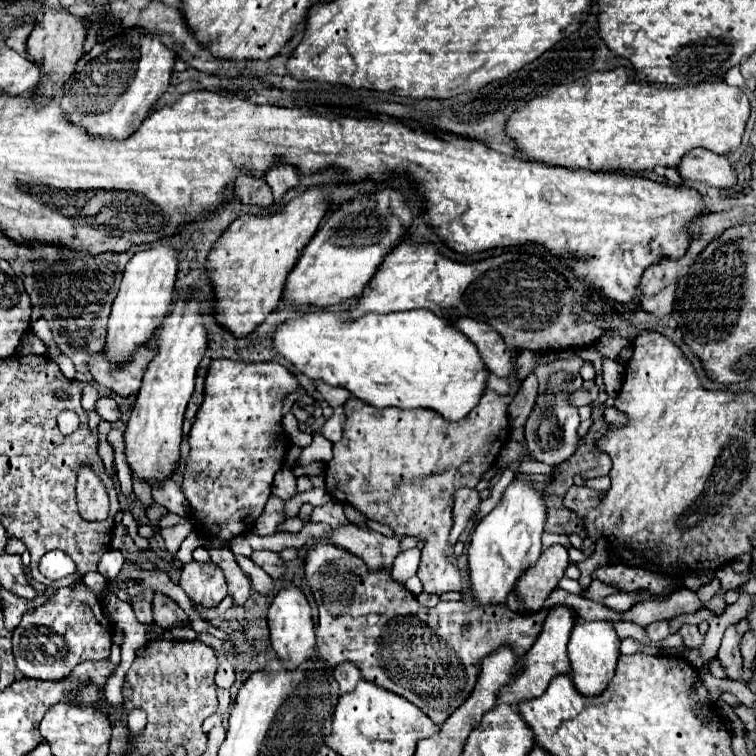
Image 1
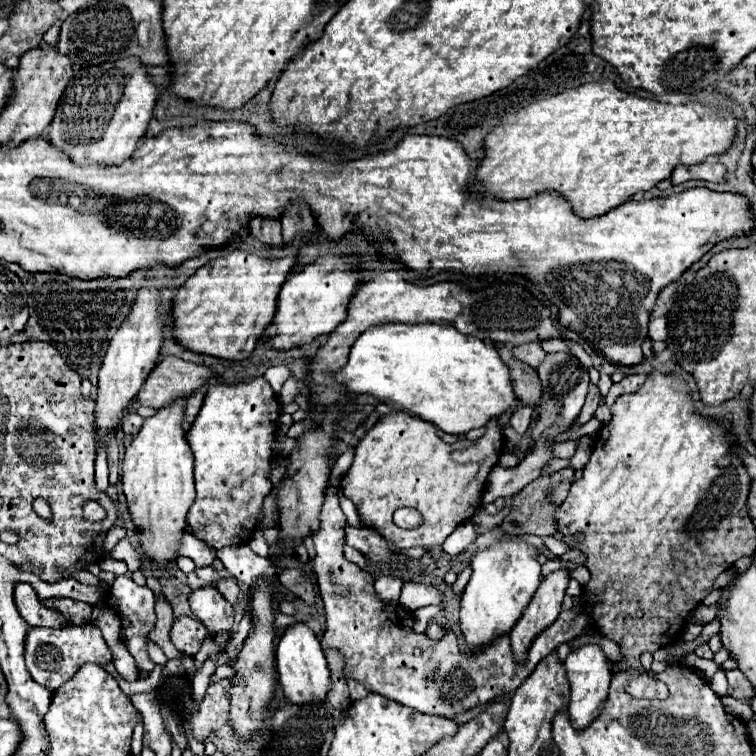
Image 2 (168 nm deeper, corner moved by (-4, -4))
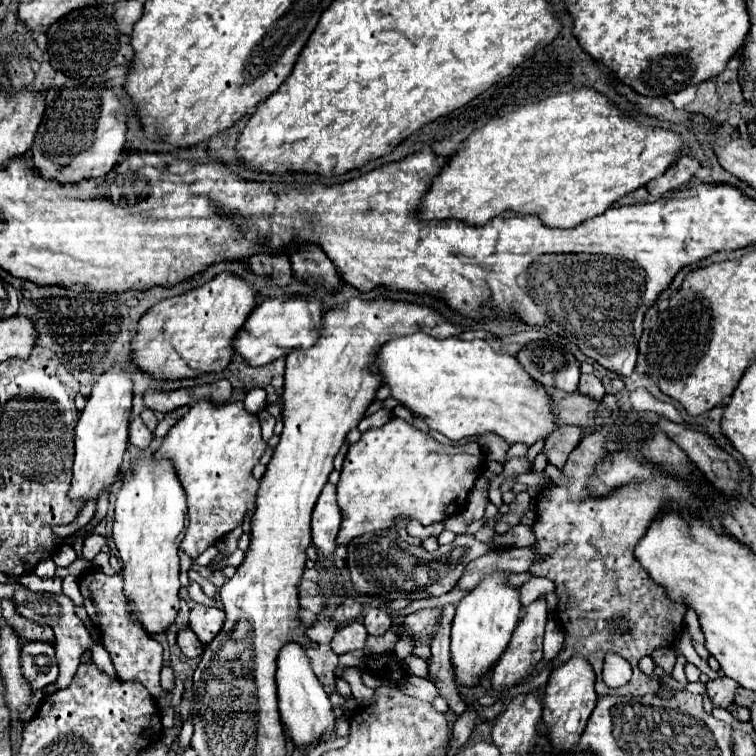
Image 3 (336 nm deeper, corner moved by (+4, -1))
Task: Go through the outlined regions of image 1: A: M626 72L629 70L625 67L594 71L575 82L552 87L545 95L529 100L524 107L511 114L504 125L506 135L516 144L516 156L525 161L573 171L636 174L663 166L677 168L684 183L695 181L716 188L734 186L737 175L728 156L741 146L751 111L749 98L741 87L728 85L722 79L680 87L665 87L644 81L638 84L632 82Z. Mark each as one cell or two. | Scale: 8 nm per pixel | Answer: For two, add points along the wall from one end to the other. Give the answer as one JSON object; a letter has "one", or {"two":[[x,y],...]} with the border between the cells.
{"A":{"two":[[727,156],[714,153],[705,148],[696,147],[682,157],[677,167]]}}

